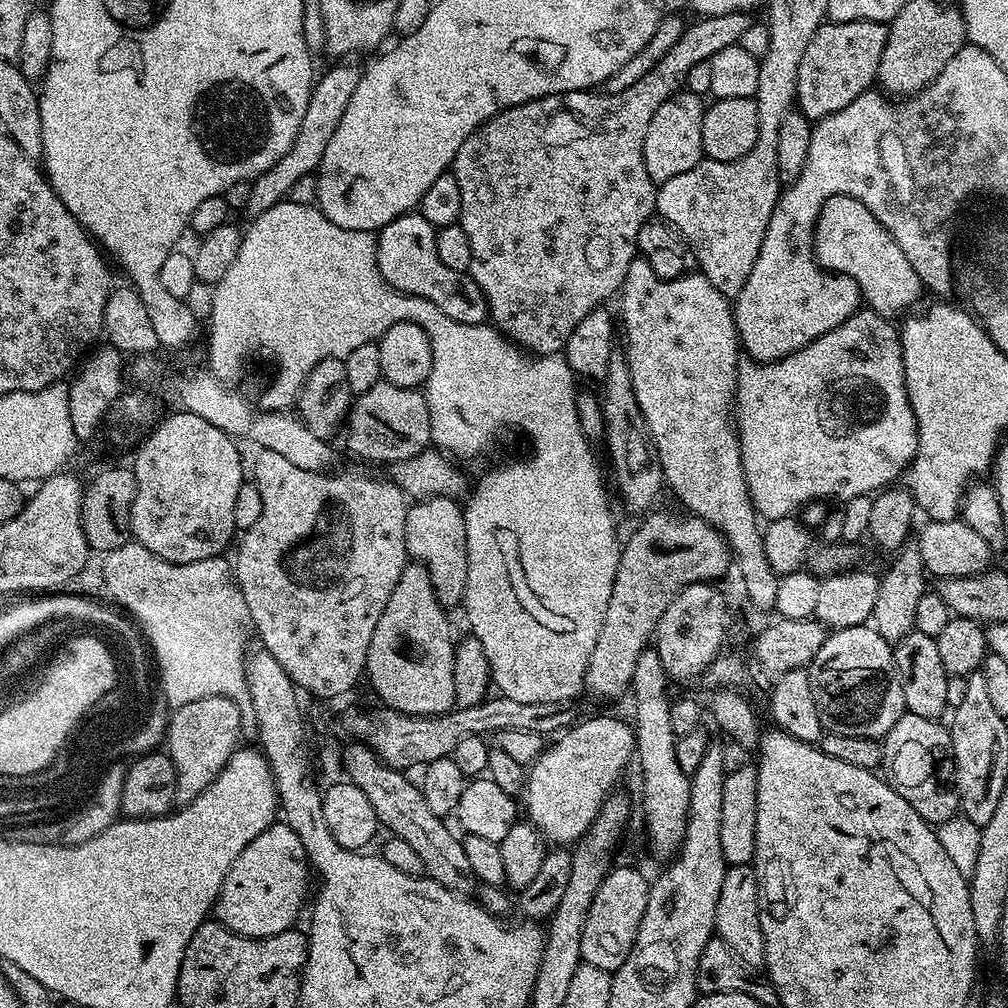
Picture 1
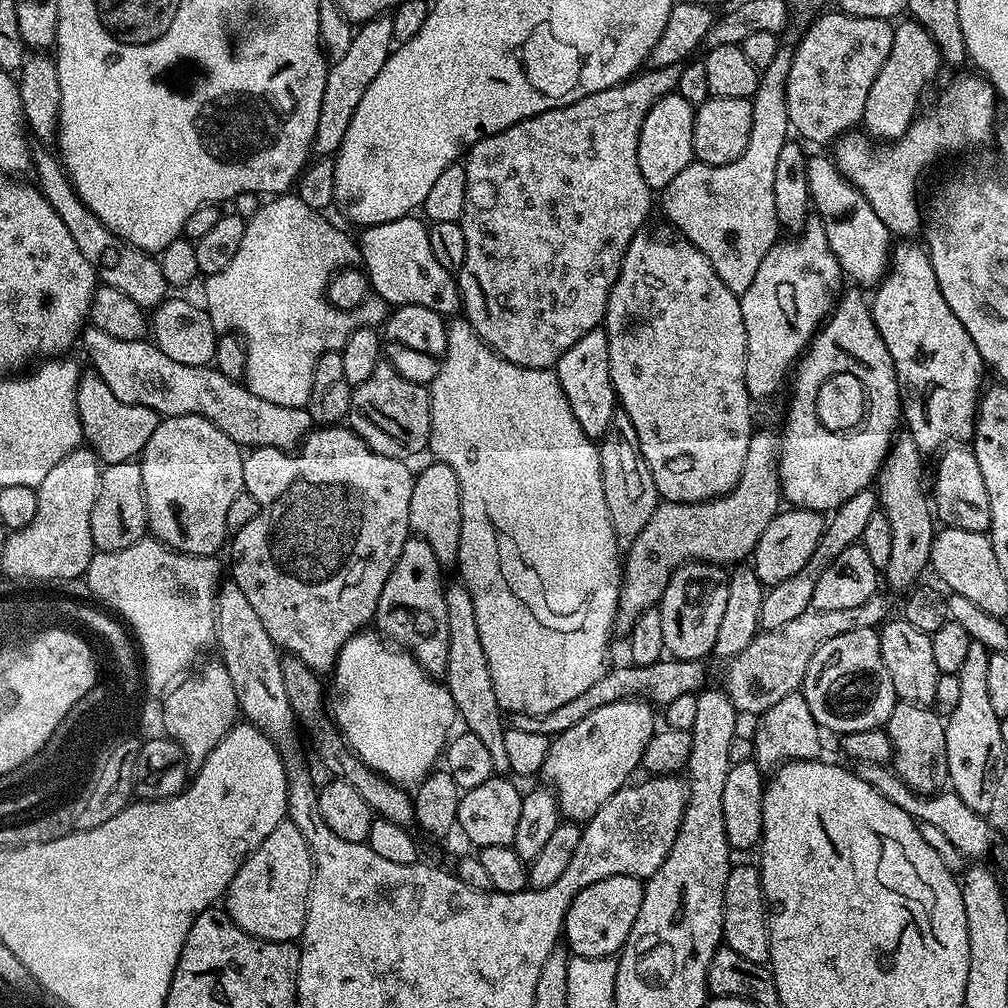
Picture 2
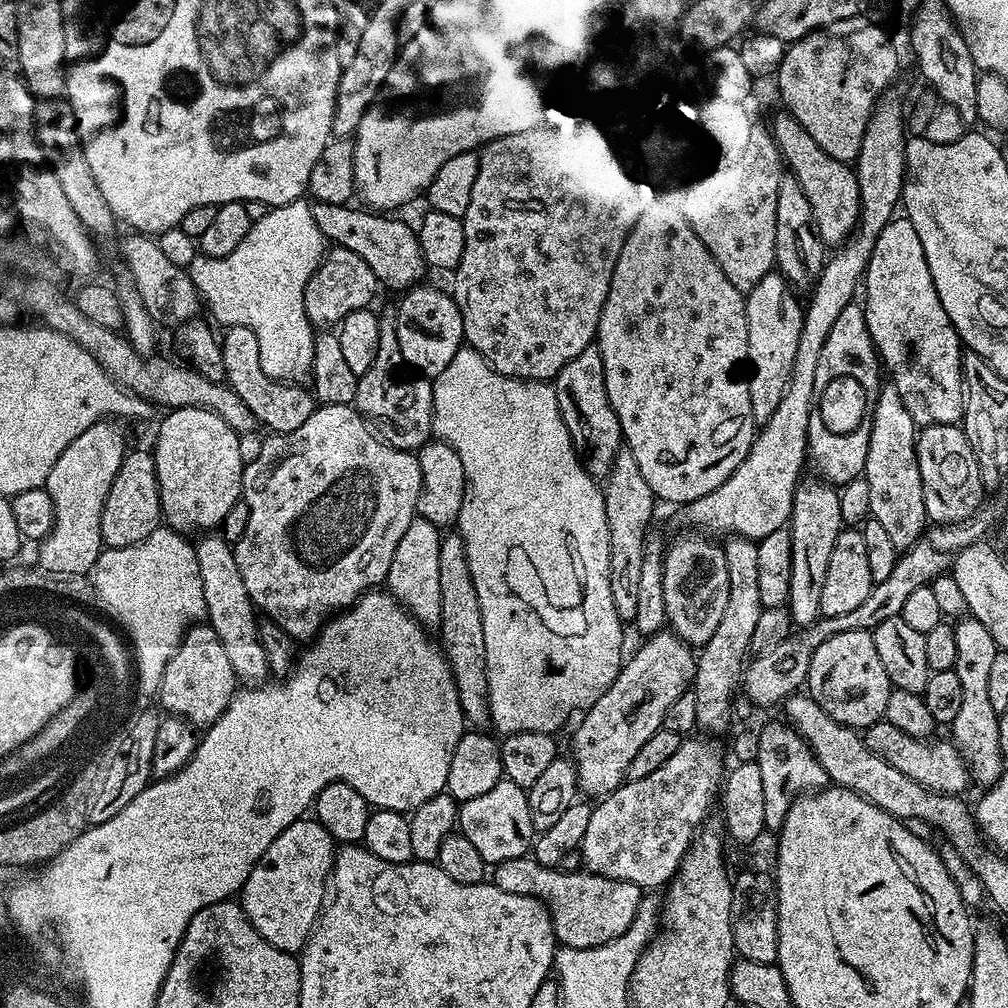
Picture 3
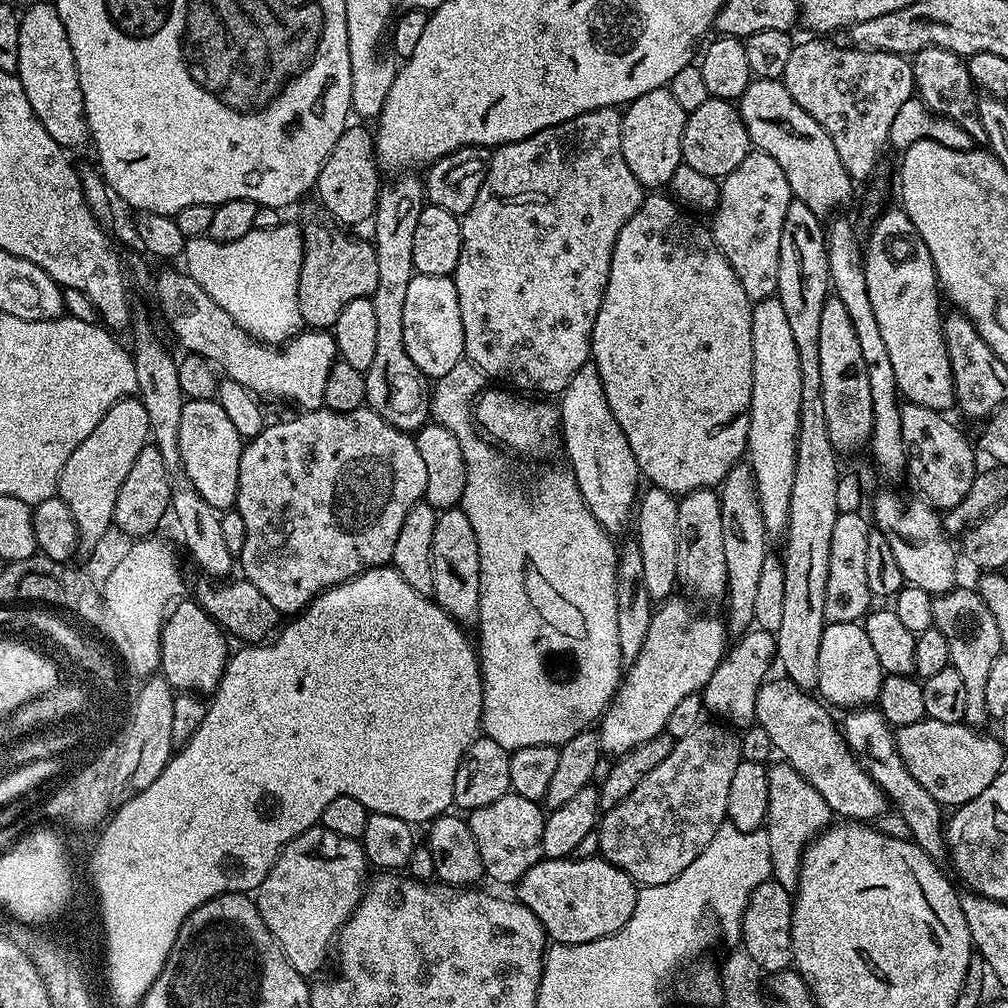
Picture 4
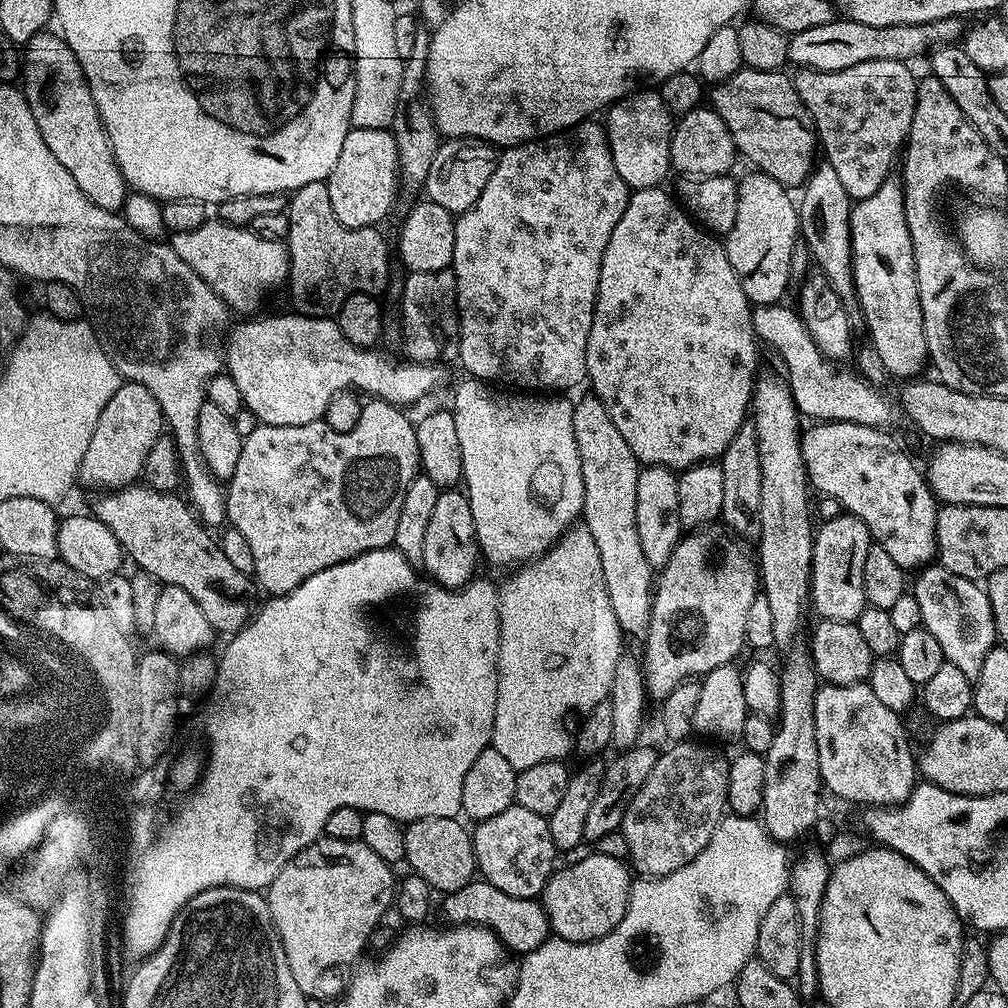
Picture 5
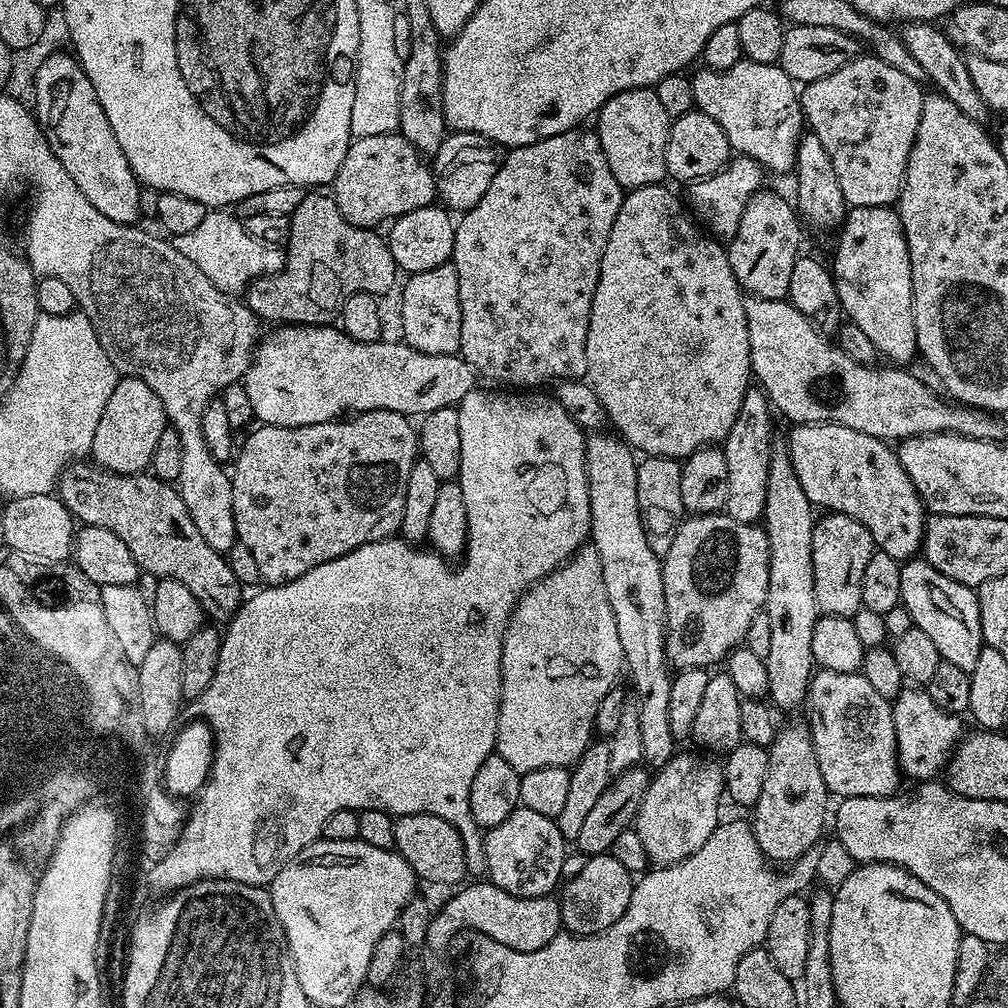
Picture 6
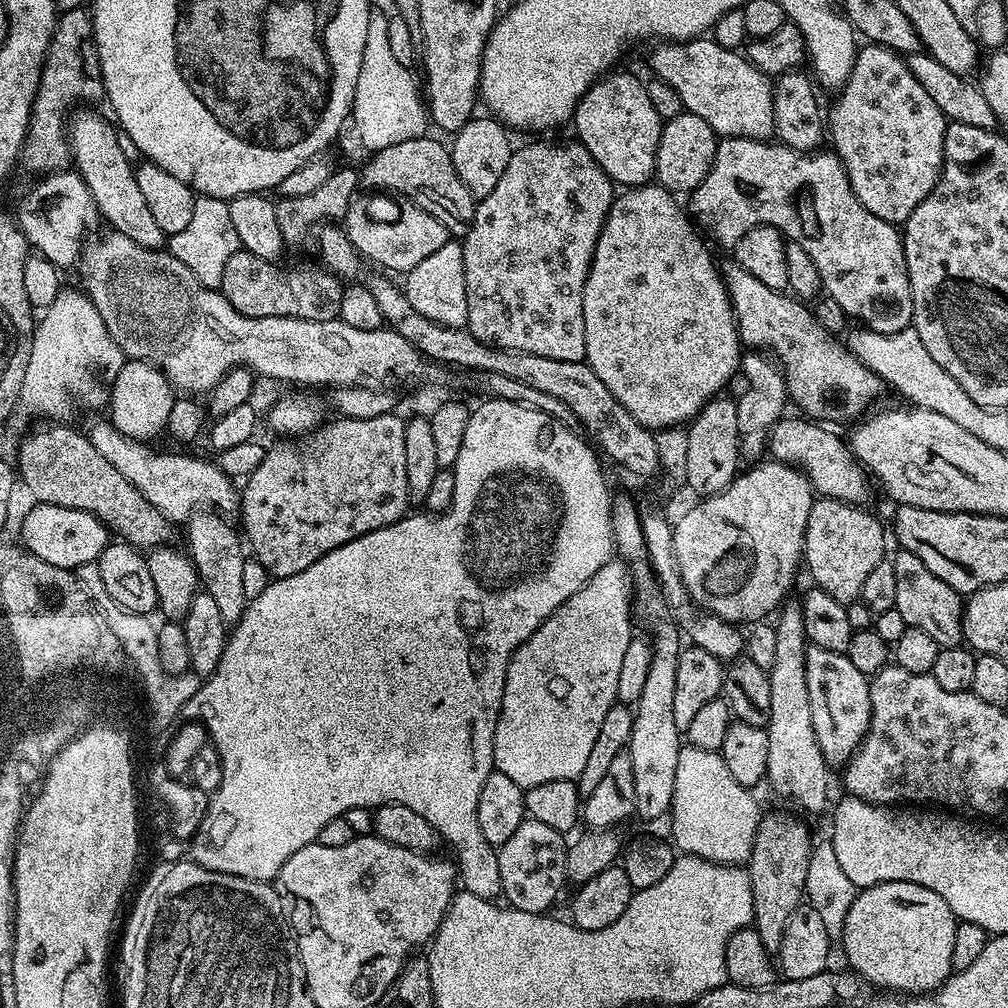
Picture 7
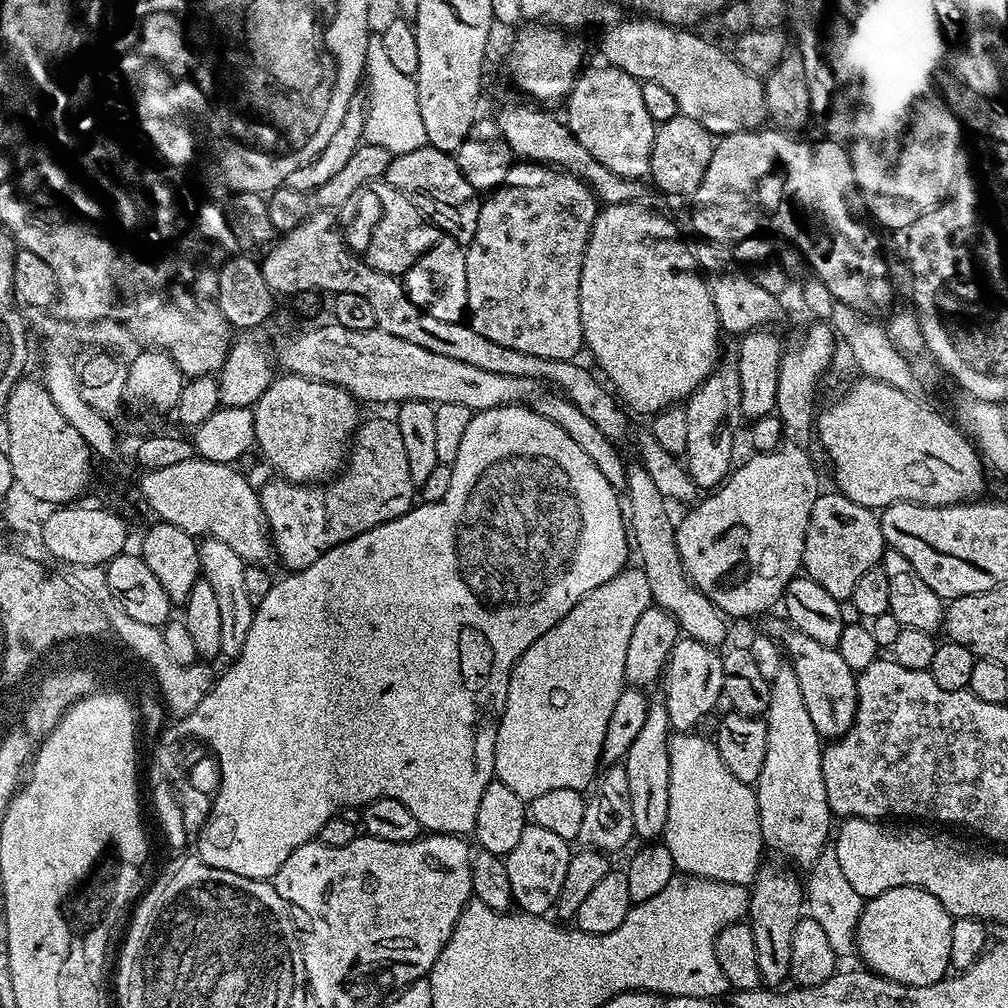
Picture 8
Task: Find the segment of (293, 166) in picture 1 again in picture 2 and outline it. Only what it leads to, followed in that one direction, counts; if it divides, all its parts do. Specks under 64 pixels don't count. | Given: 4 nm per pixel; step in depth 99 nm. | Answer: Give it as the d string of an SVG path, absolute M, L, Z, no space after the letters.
M385 14L363 21L353 31L350 50L346 50L346 55L341 60L331 61L326 78L326 90L322 90L322 110L318 114L318 130L312 143L312 151L317 157L335 157L342 146L342 138L346 138L350 118L354 118L354 110L358 110L358 102L362 102L362 94L366 94L370 82L374 82L378 70L386 66L386 58L392 51L394 51L392 18L391 15Z

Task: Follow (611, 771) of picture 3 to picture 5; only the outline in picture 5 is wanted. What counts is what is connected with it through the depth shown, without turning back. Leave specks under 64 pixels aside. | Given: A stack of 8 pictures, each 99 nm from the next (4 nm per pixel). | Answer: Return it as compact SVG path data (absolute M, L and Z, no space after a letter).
M688 534L676 543L668 565L659 573L654 588L652 613L646 622L648 641L642 651L642 663L647 695L651 699L653 696L656 702L663 701L684 680L703 678L716 667L735 661L740 647L746 644L750 606L758 597L757 579L752 578L744 552L731 535L700 535L704 534Z

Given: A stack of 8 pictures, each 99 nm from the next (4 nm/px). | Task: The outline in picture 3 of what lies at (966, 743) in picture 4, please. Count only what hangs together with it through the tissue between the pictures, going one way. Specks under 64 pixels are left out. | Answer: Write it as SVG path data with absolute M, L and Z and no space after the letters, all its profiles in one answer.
M883 718L874 722L869 728L863 729L862 735L868 749L878 754L882 762L890 762L894 770L906 774L906 778L914 778L914 782L926 786L932 792L960 796L967 788L970 788L968 763L964 761L951 739L914 738L906 734L906 730L898 730L898 726L894 726L889 720Z

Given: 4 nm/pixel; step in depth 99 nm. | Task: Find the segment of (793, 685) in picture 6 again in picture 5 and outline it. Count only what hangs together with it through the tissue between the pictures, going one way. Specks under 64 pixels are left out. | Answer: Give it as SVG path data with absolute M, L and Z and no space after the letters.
M761 375L756 381L750 405L756 426L758 462L762 470L760 503L760 574L762 592L770 602L773 638L788 640L800 622L800 603L805 603L812 575L812 525L808 520L810 478L801 452L802 417L796 411L792 389L783 379Z

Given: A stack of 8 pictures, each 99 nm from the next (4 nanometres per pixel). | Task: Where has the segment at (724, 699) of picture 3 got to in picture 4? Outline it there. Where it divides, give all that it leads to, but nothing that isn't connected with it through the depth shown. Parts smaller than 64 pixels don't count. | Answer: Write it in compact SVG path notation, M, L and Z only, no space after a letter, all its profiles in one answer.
M741 462L731 468L723 484L719 485L718 491L722 510L722 546L726 554L728 575L726 624L733 633L743 634L749 630L755 618L754 602L757 597L758 582L761 580L762 564L770 555L767 544L769 541L764 531L760 502L756 499L756 477L752 475L752 469L747 463Z

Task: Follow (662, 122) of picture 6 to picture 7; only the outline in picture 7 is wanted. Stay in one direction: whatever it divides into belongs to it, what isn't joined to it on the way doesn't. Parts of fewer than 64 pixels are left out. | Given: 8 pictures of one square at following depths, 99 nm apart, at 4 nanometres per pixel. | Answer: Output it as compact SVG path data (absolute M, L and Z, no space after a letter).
M617 71L602 78L592 85L592 89L578 102L574 125L579 143L598 162L598 166L607 174L608 179L620 186L639 186L647 184L656 175L656 155L662 121L654 110L654 102L650 102L647 83L628 72Z

